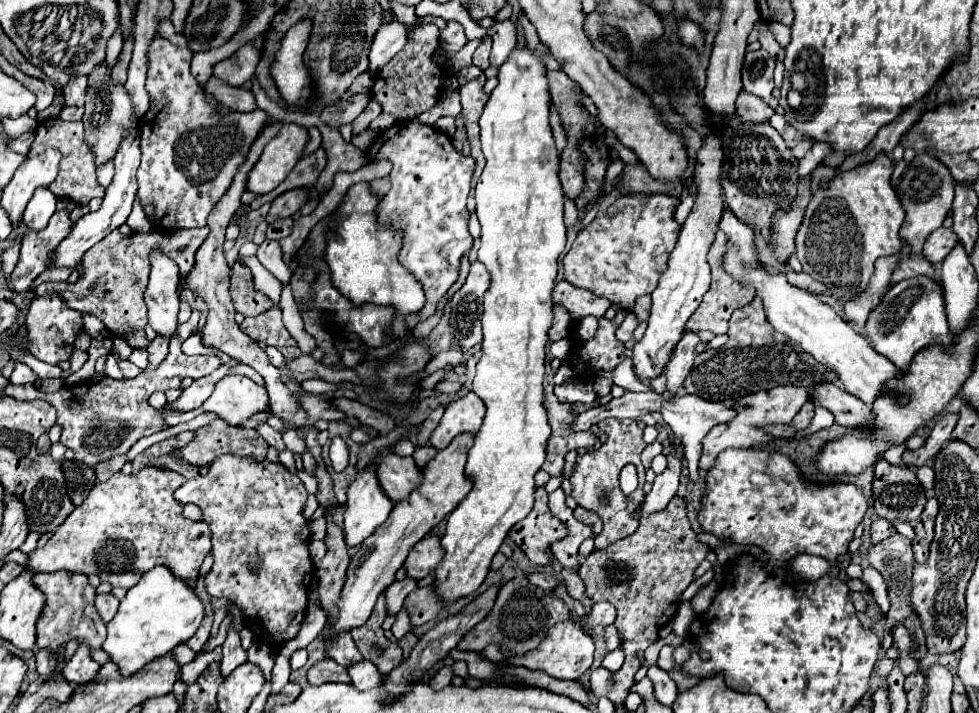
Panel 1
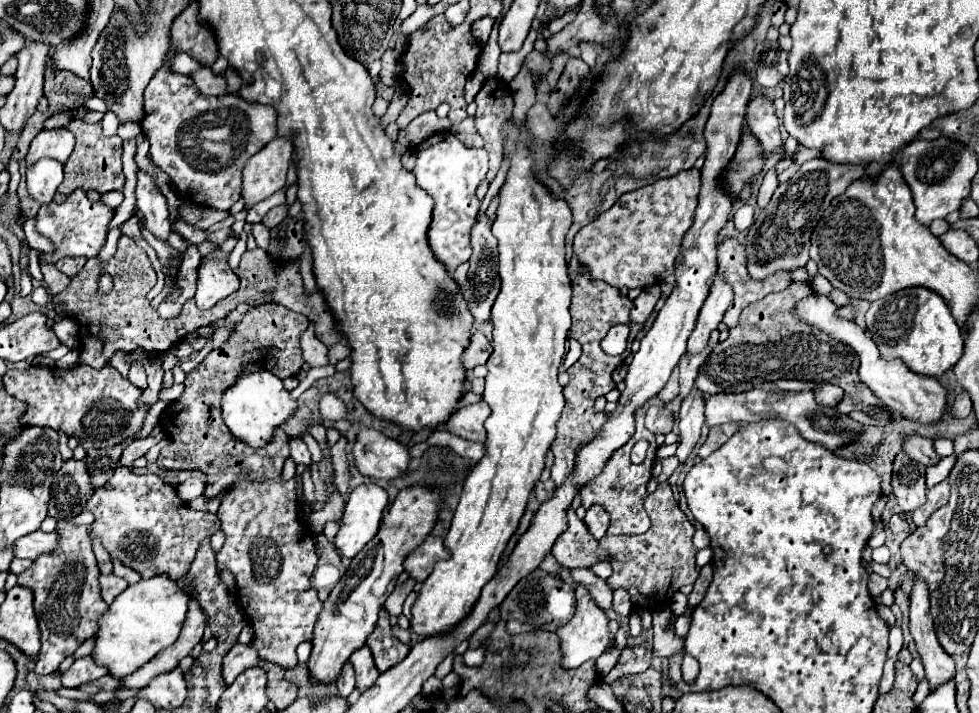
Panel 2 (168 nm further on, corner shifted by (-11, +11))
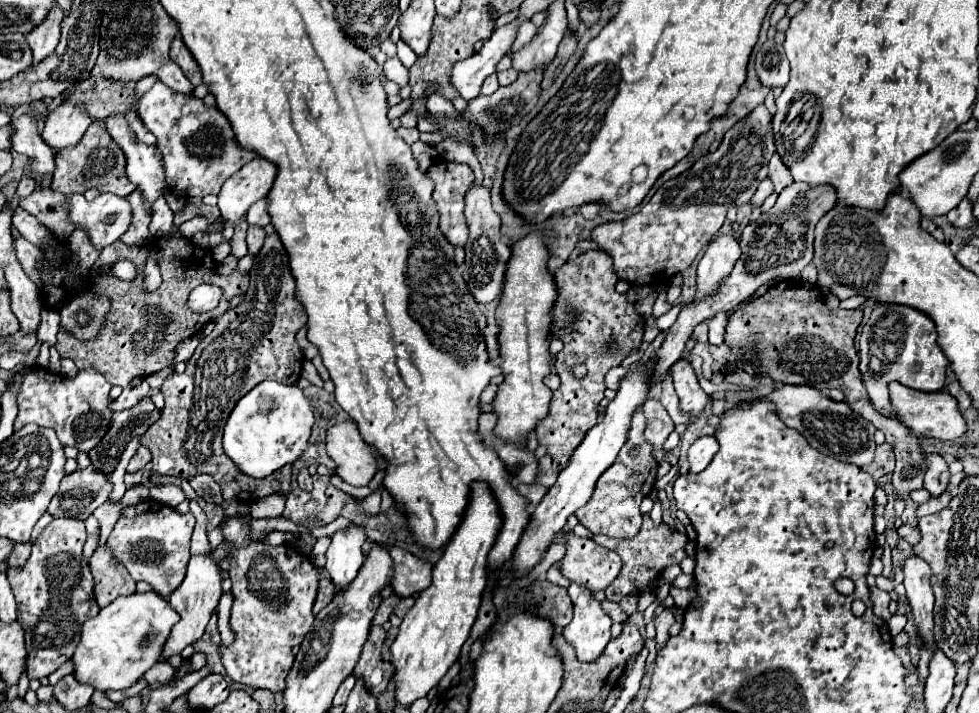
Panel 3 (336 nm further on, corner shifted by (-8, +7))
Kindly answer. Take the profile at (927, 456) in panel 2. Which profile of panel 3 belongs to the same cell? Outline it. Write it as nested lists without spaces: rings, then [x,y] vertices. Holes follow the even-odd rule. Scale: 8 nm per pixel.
[[[927,453],[927,473],[925,473],[925,489],[931,493],[931,497],[939,497],[945,493],[949,485],[949,465],[941,455]]]

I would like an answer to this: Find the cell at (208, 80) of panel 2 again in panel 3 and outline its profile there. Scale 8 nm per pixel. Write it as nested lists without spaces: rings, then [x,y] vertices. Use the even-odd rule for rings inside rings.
[[[167,61],[165,65],[161,65],[161,69],[157,69],[155,77],[165,83],[167,87],[175,89],[175,91],[181,91],[181,93],[193,93],[193,87],[189,85],[187,77],[181,73],[181,69],[173,63],[173,61]]]

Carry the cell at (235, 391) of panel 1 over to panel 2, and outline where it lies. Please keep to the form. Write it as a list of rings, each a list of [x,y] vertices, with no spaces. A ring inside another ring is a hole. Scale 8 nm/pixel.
[[[258,369],[248,375],[240,375],[234,385],[222,393],[222,417],[234,437],[246,441],[254,449],[266,445],[272,439],[276,427],[280,427],[296,409],[296,401],[284,389],[282,381],[268,369]]]

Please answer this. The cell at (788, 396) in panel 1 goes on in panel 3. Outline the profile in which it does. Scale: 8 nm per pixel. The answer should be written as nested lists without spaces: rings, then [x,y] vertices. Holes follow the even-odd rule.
[[[713,435],[707,437],[699,437],[687,451],[687,459],[689,459],[689,471],[691,473],[701,473],[709,463],[711,457],[717,453],[719,443]]]

